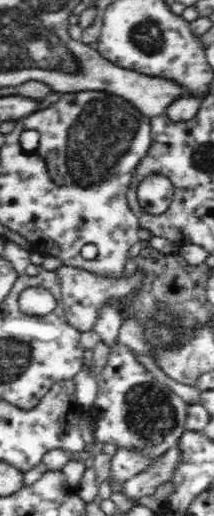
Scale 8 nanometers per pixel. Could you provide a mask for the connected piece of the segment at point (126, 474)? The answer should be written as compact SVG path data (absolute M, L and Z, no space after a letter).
M118 448L111 456L111 469L109 478L122 485L124 480L144 472L158 458L149 458L133 448Z

